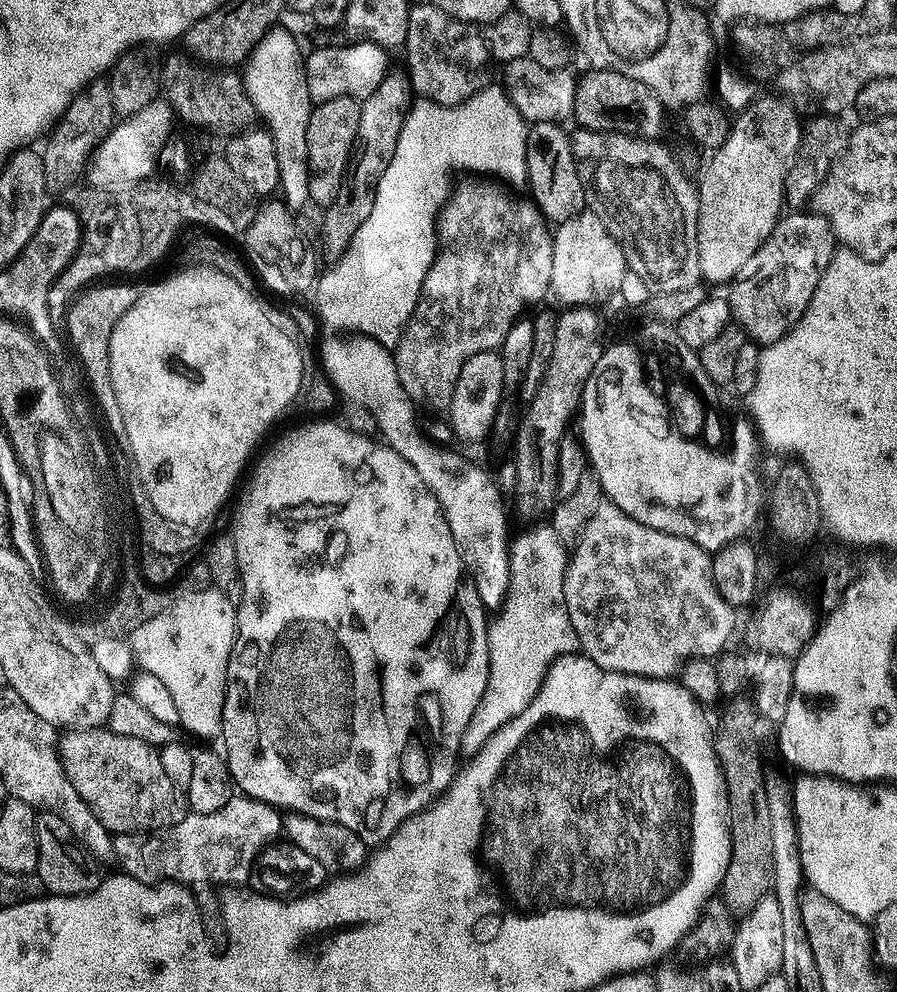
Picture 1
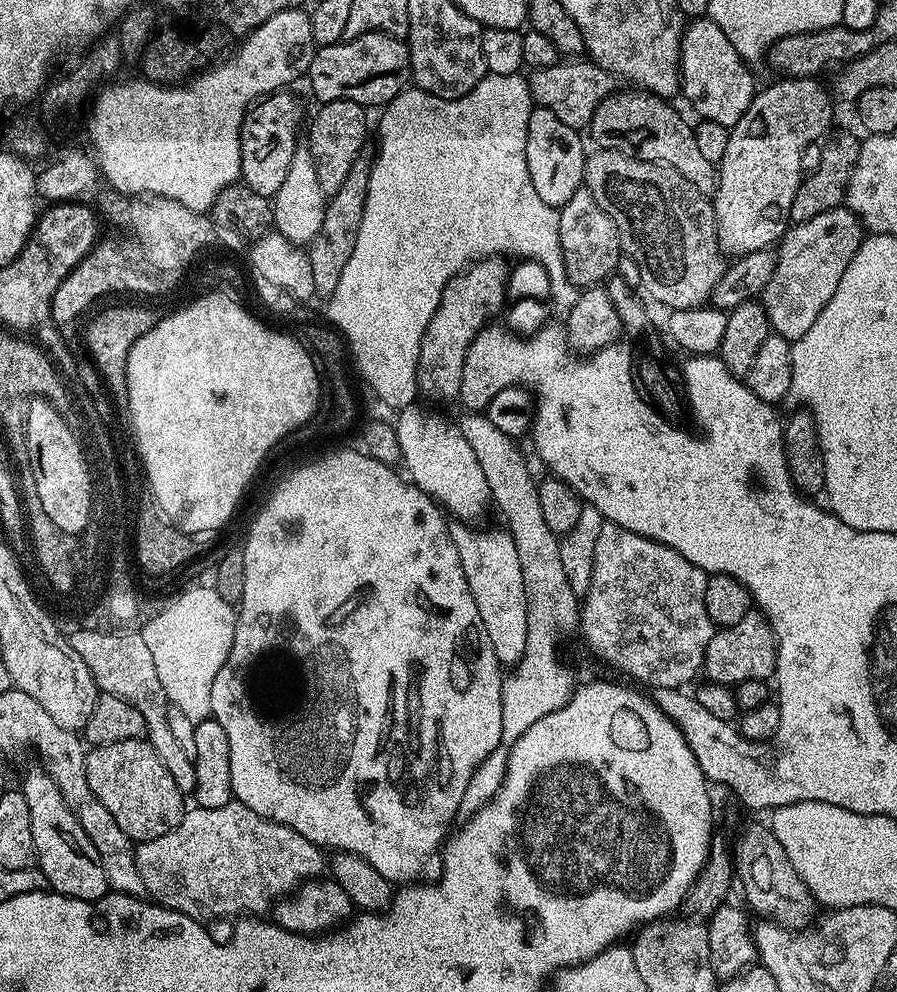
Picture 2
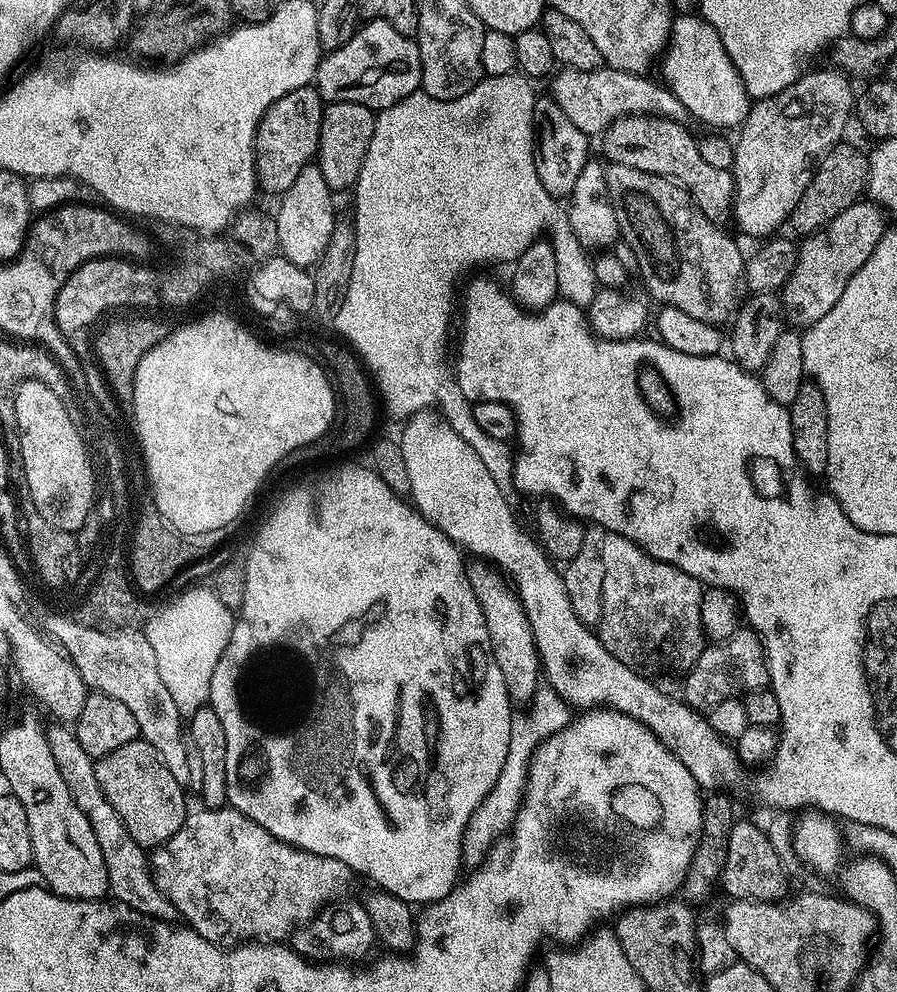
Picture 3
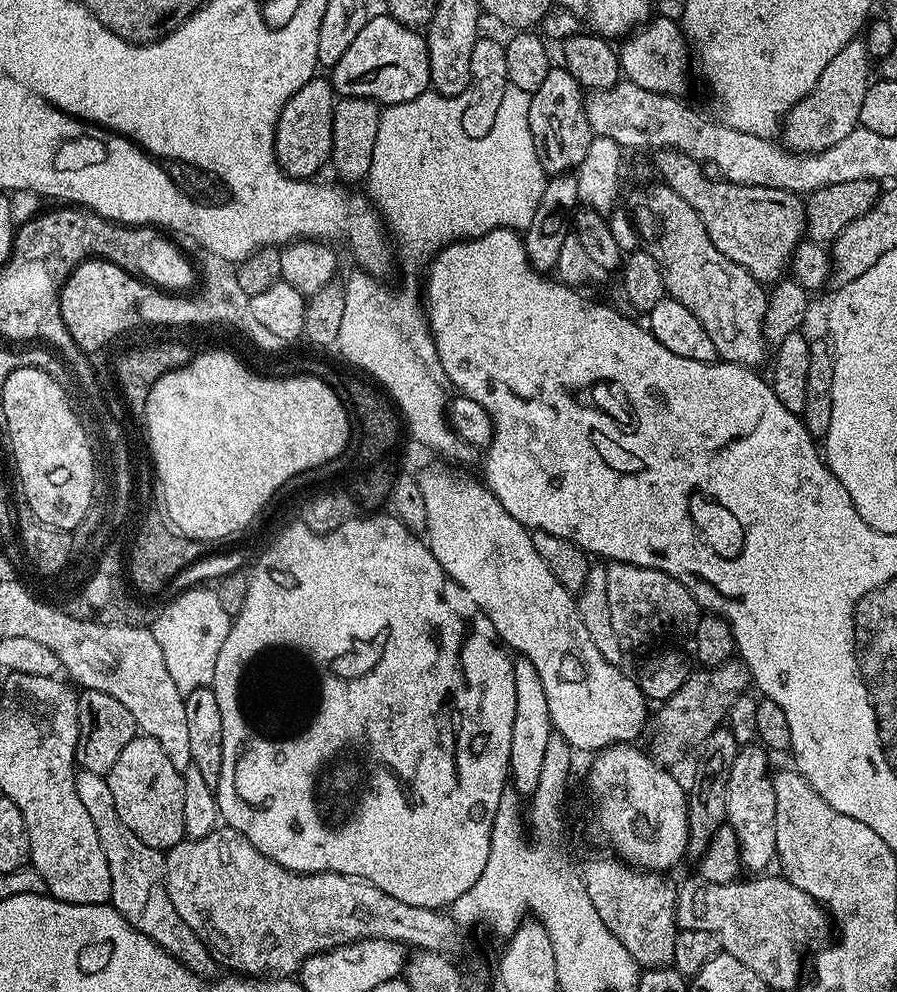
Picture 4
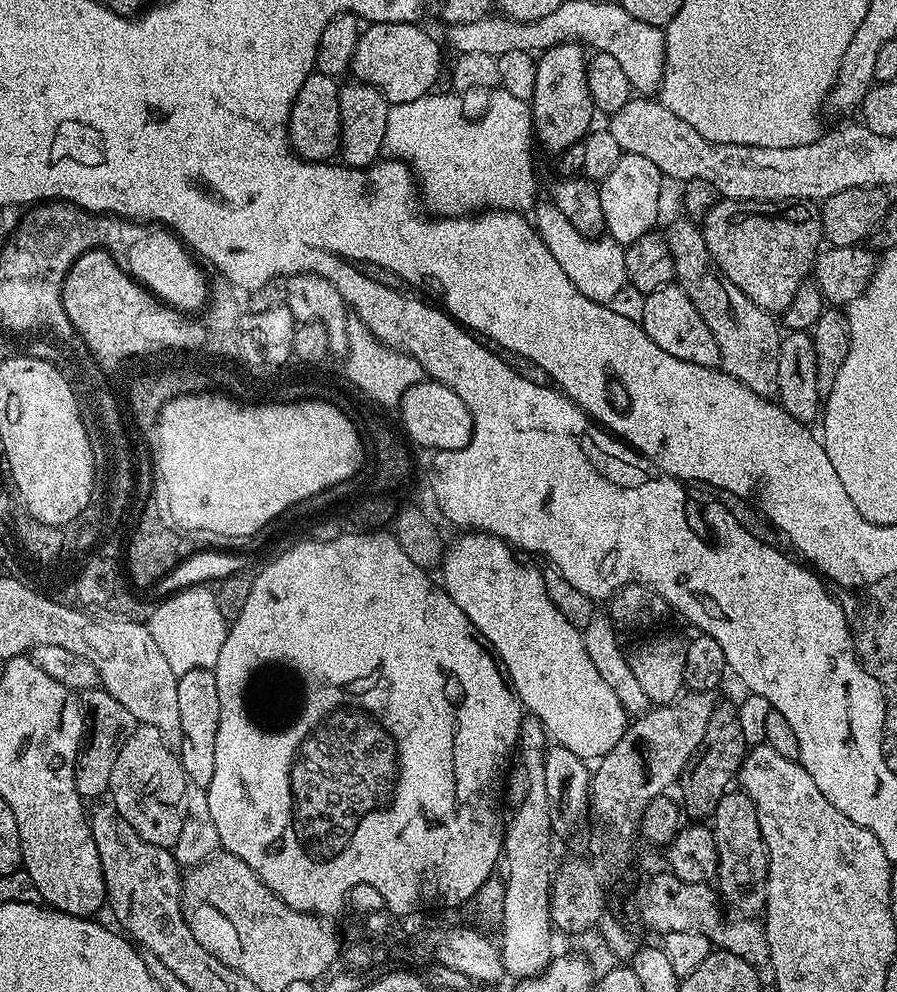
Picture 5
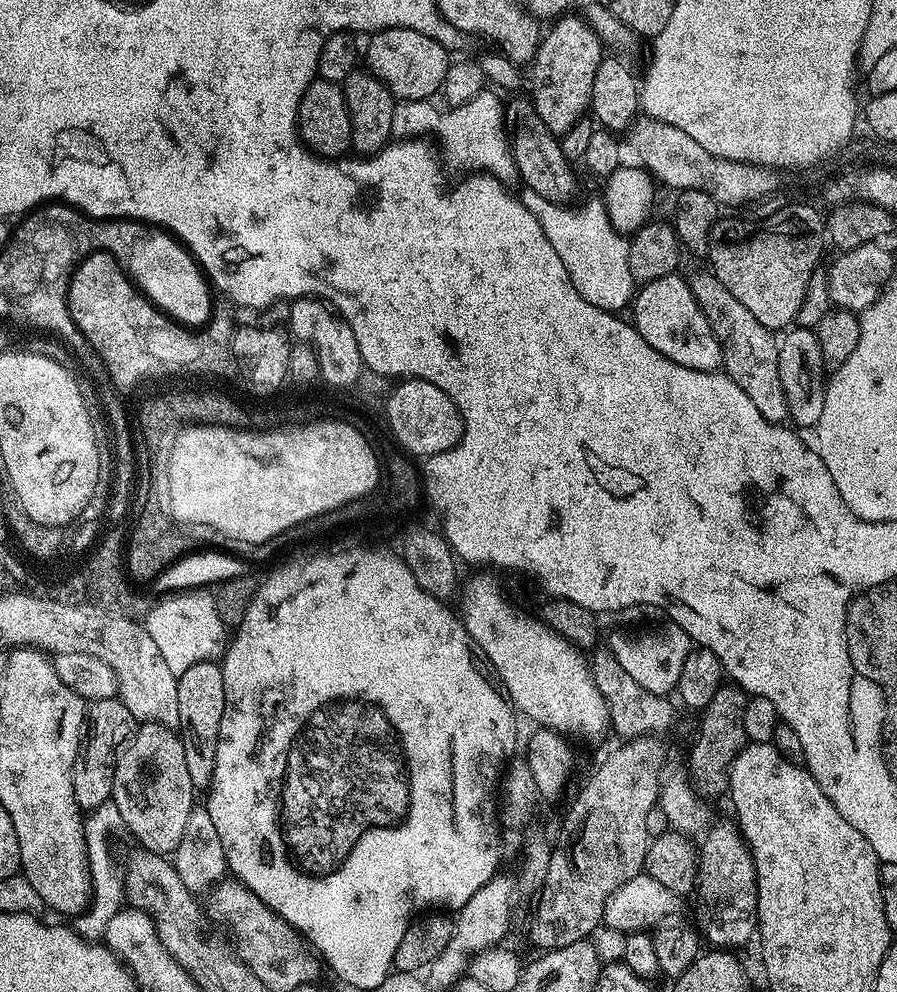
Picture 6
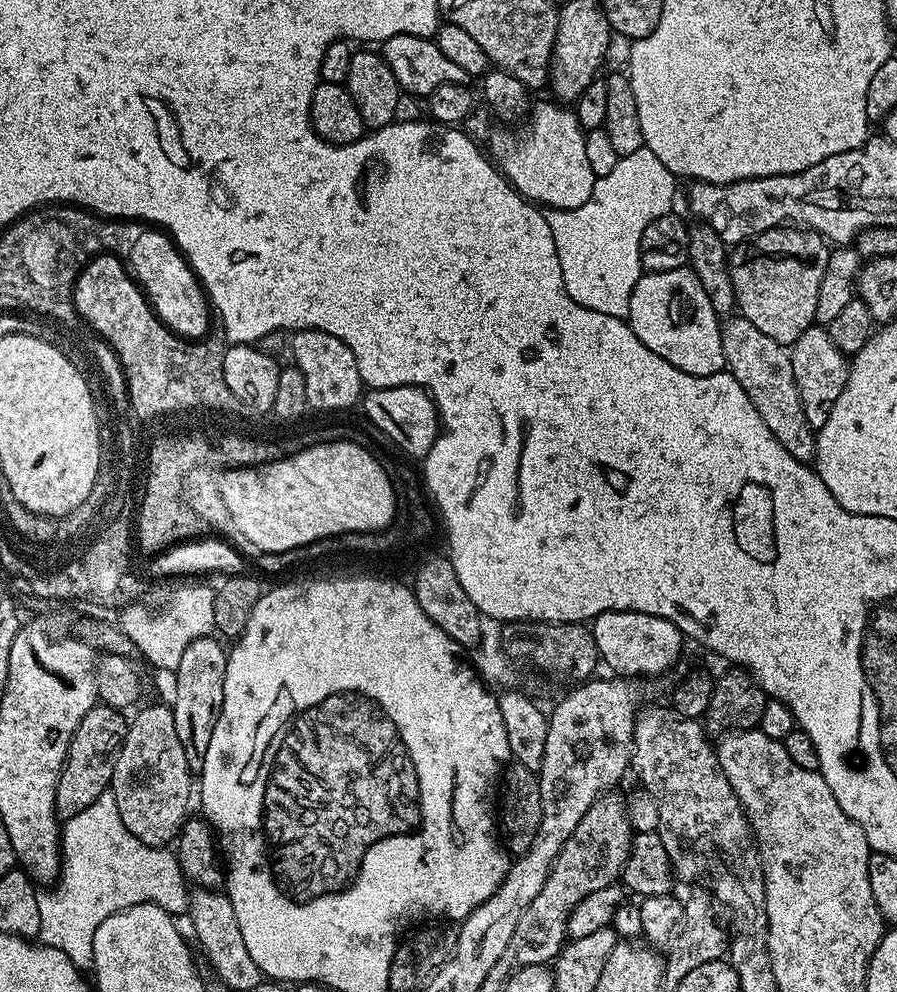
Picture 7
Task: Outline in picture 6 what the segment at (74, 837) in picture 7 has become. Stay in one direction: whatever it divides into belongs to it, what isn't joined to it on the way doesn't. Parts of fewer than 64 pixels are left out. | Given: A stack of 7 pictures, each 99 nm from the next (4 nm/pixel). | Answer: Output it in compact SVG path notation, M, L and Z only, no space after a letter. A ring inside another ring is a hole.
M111 802L91 809L84 820L84 842L88 851L88 873L92 875L92 900L74 920L74 931L80 939L96 942L101 939L114 914L118 914L125 907L124 894L125 877L116 869L116 860L112 857L112 848L108 845L108 835L115 828L121 827L118 806Z

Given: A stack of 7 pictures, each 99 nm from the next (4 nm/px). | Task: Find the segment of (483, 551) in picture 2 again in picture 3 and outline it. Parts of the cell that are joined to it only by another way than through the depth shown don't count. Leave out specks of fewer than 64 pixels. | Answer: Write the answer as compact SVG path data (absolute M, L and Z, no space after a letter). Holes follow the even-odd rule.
M469 567L468 577L470 586L482 606L482 614L486 618L486 630L490 634L494 662L498 662L498 670L502 670L502 678L506 682L506 690L513 705L531 705L536 697L536 691L542 686L542 665L538 646L534 642L532 623L526 618L519 597L505 581L491 567L480 567L484 568Z

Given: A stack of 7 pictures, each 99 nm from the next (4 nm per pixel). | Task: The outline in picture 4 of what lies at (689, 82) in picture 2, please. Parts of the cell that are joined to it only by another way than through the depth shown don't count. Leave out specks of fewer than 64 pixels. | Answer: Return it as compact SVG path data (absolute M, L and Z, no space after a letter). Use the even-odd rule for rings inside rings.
M657 15L637 28L619 45L618 55L622 76L627 83L642 86L642 90L680 94L688 84L690 41L677 21Z

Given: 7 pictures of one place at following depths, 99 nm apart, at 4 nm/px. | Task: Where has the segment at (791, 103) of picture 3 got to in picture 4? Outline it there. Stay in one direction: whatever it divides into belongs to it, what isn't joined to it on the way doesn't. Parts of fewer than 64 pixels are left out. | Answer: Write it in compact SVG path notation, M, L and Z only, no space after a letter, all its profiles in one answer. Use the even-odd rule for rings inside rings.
M863 39L851 40L838 54L838 58L833 58L830 66L822 70L822 78L785 115L782 121L783 147L797 153L823 152L825 148L834 146L834 142L842 142L850 130L854 130L860 123L862 114L862 101L866 98L866 90L870 83L868 77L868 64L870 57L864 45Z

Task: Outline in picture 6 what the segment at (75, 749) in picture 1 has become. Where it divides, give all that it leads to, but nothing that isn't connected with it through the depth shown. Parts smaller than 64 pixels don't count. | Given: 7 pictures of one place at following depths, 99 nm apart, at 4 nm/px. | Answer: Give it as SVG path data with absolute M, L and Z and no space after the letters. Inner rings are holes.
M141 723L116 757L111 803L118 806L120 823L143 851L167 857L176 851L186 820L194 807L194 789L186 770L186 754L176 728Z

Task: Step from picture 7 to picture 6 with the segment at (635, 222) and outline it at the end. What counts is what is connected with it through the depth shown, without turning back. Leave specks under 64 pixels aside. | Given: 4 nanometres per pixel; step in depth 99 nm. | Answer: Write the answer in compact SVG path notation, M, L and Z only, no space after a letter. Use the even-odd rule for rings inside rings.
M525 187L519 189L518 195L522 206L538 218L538 226L546 230L546 238L550 238L550 246L554 246L558 258L562 258L566 274L570 274L570 282L574 282L574 290L578 290L590 306L598 306L598 310L623 313L634 299L638 282L630 274L629 237L611 224L605 201L588 200L572 208L568 204L550 202L542 198L542 194L534 194L534 190Z

